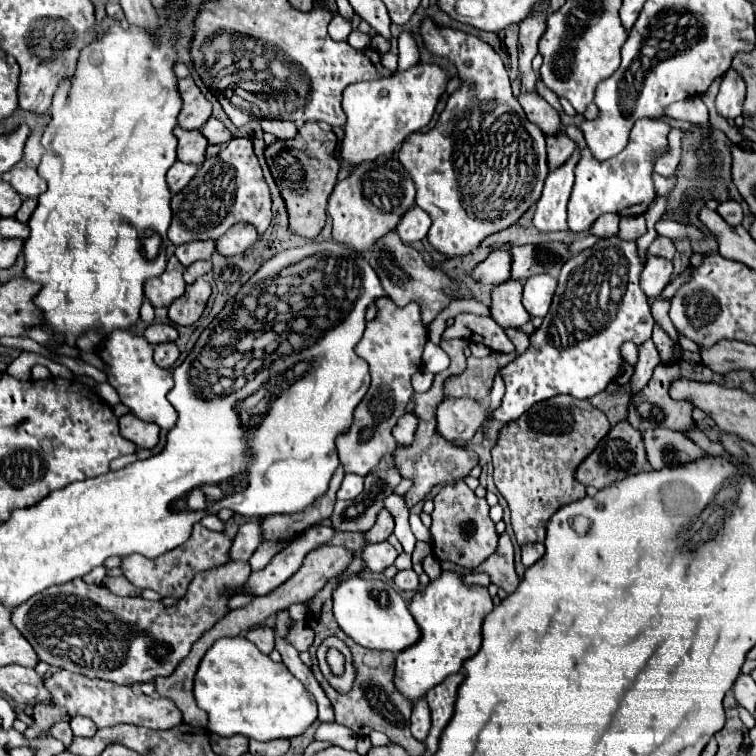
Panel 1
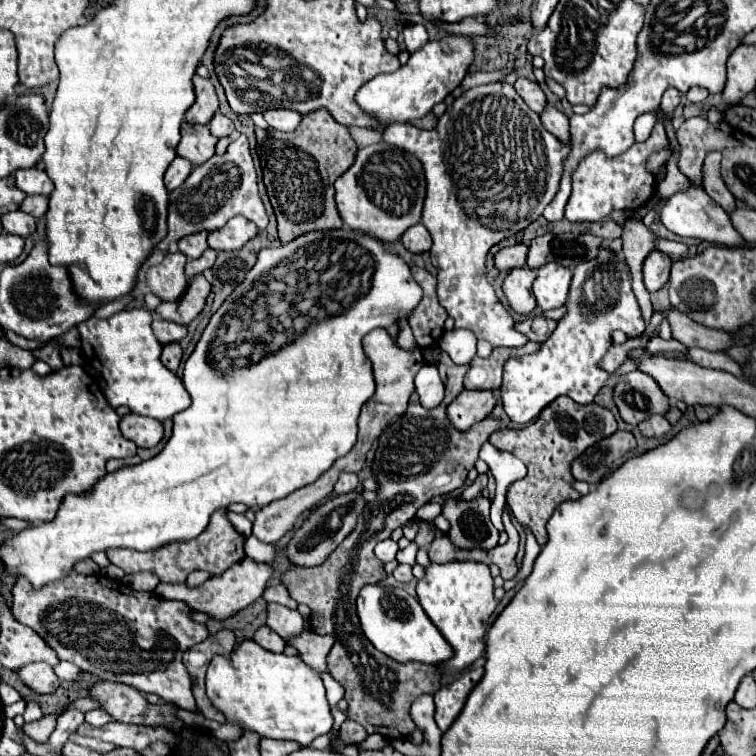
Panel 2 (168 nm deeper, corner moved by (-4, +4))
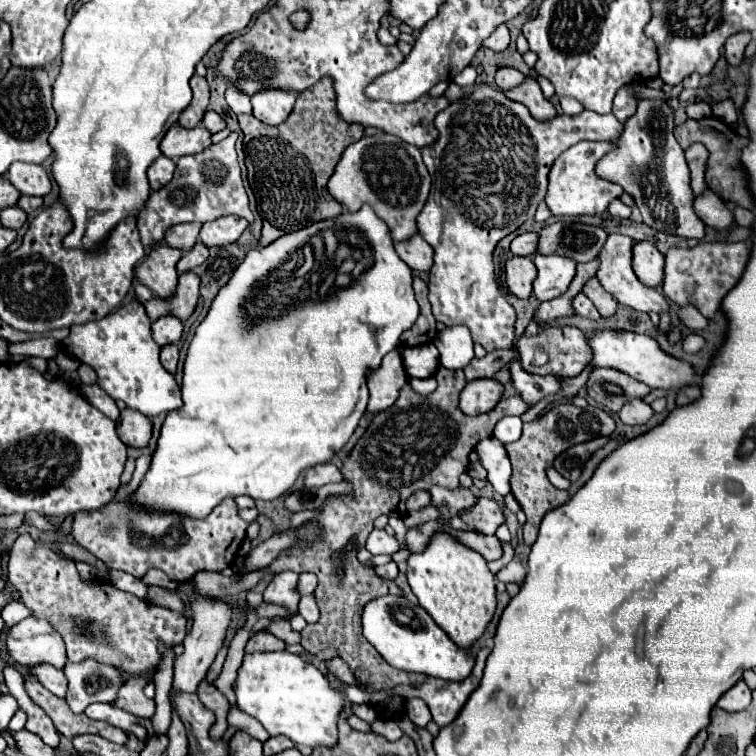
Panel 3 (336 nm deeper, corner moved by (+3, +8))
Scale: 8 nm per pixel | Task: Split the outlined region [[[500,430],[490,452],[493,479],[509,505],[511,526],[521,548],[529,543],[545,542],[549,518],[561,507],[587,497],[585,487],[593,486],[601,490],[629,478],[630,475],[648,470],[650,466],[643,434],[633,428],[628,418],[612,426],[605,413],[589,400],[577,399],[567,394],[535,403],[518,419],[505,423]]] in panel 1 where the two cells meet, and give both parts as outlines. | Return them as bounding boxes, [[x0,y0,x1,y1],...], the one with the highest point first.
[[490,394,611,548],[575,418,649,490]]

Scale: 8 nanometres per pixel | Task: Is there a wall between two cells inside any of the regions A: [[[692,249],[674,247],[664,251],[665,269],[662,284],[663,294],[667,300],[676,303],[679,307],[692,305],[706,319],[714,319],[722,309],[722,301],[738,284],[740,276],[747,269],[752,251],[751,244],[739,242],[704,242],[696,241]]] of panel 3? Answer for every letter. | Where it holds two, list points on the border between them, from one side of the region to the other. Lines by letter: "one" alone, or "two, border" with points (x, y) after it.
A: one

